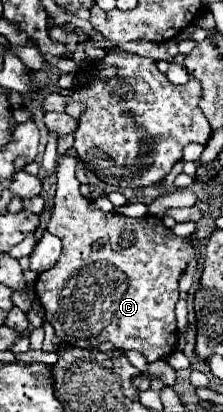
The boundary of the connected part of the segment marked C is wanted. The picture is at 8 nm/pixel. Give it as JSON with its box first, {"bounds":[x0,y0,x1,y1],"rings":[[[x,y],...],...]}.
{"bounds":[36,154,194,362],"rings":[[[64,154],[56,166],[58,190],[48,232],[62,240],[62,256],[52,270],[44,272],[36,280],[36,294],[44,304],[46,318],[54,326],[56,336],[68,346],[94,348],[102,342],[110,342],[118,350],[142,352],[148,362],[166,358],[176,348],[178,330],[174,306],[178,302],[180,272],[194,258],[194,248],[184,238],[172,234],[156,216],[126,218],[116,212],[98,210],[98,206],[78,190],[80,182],[74,176],[76,162],[76,156]]]}

